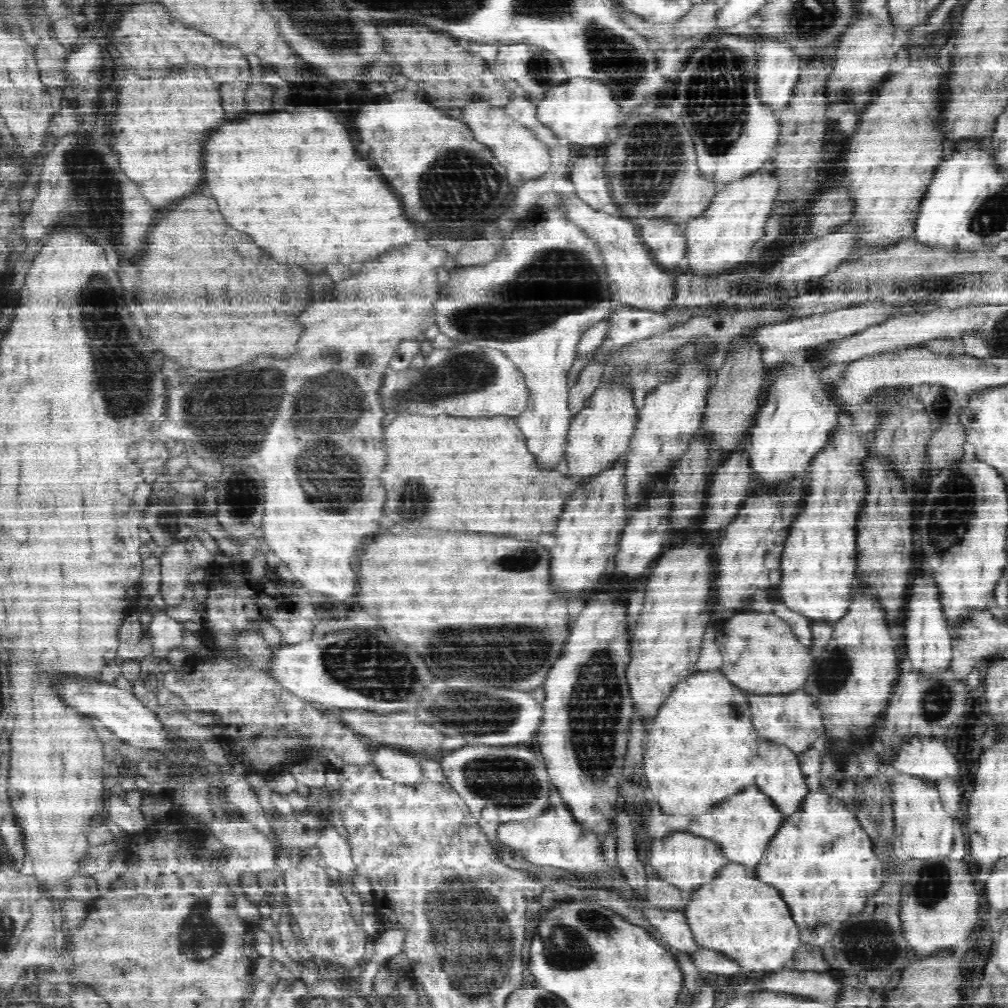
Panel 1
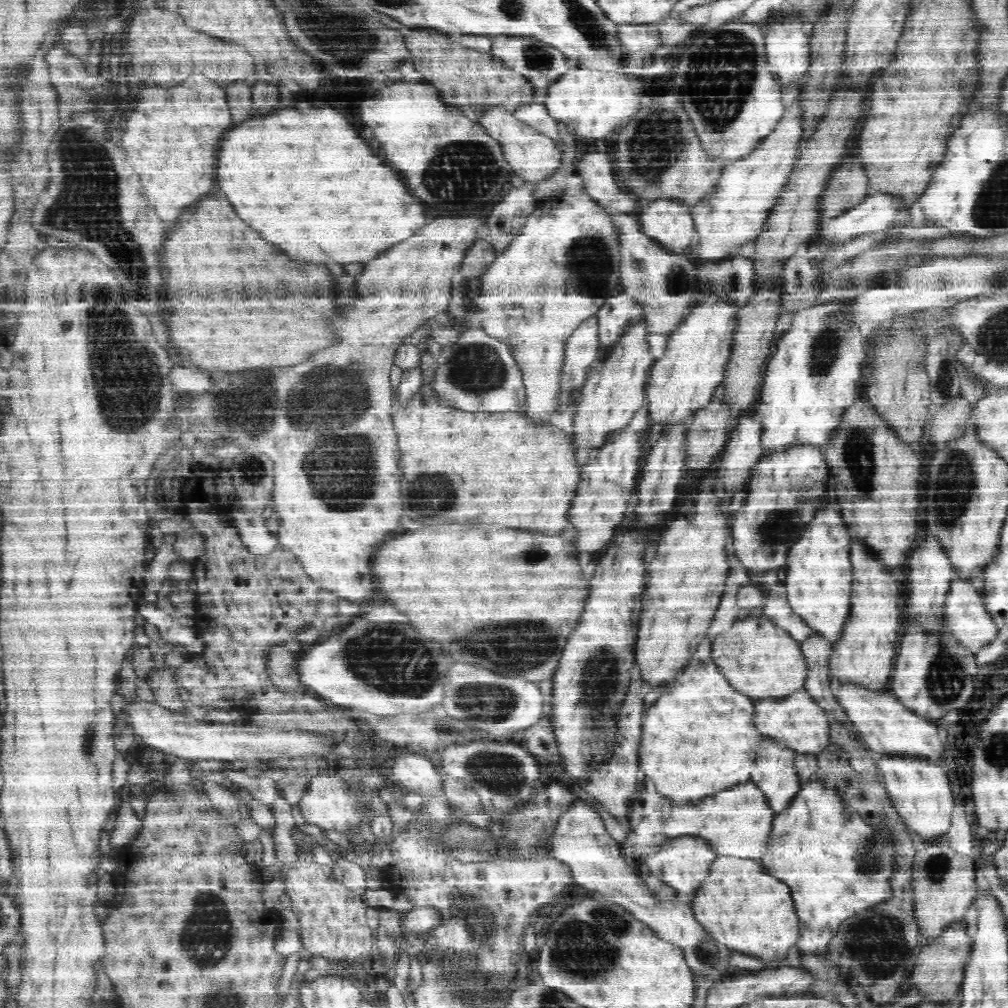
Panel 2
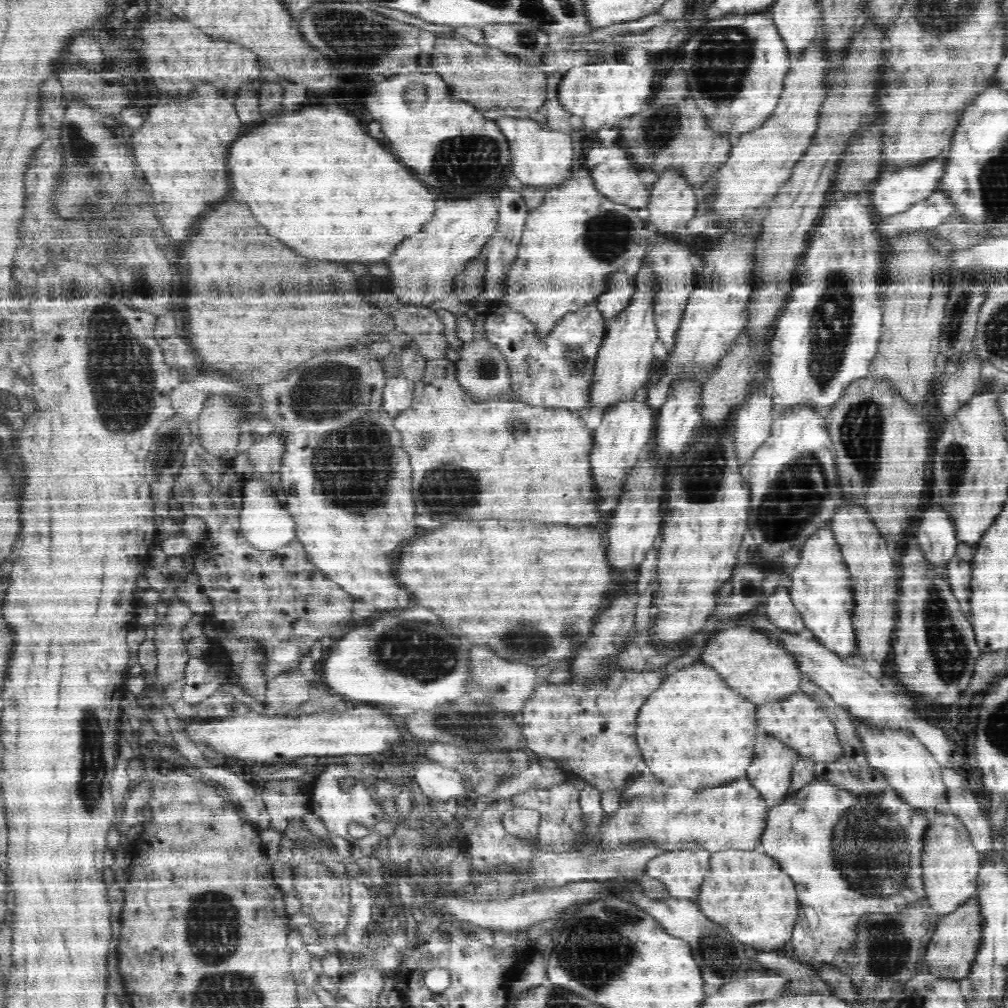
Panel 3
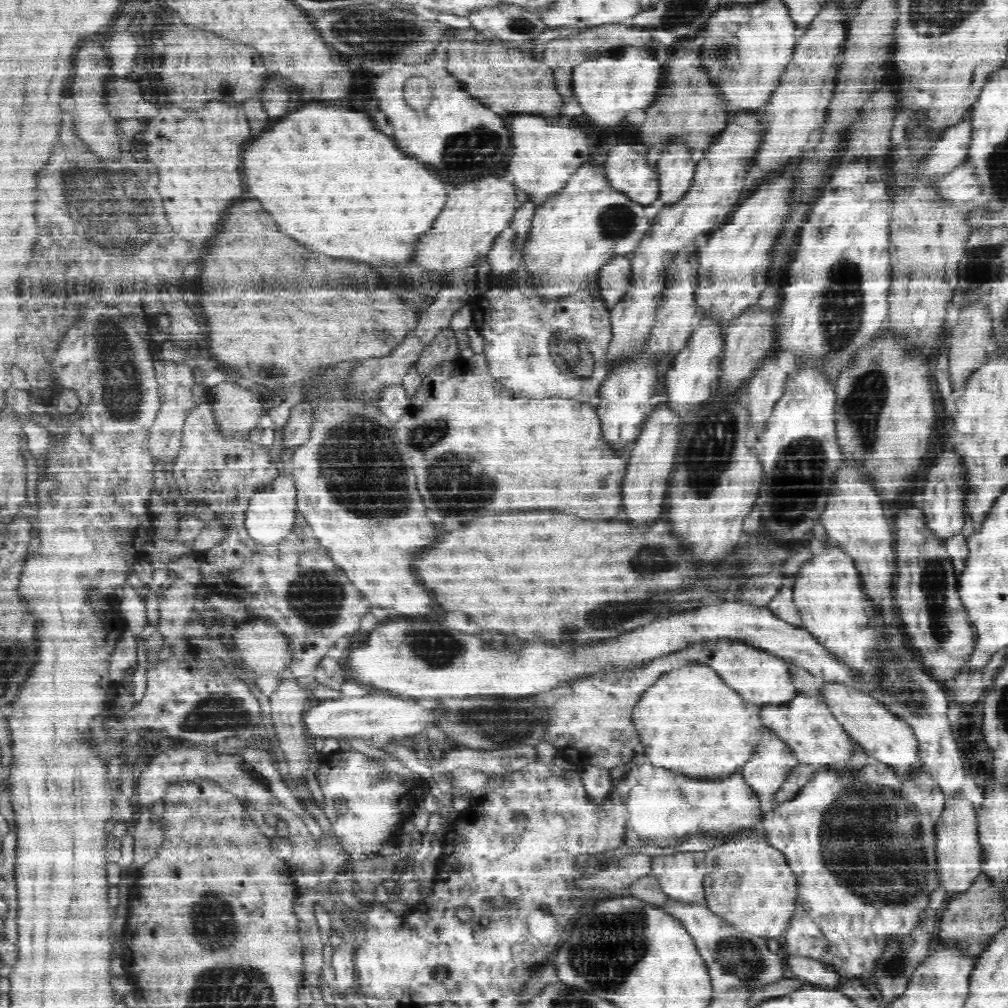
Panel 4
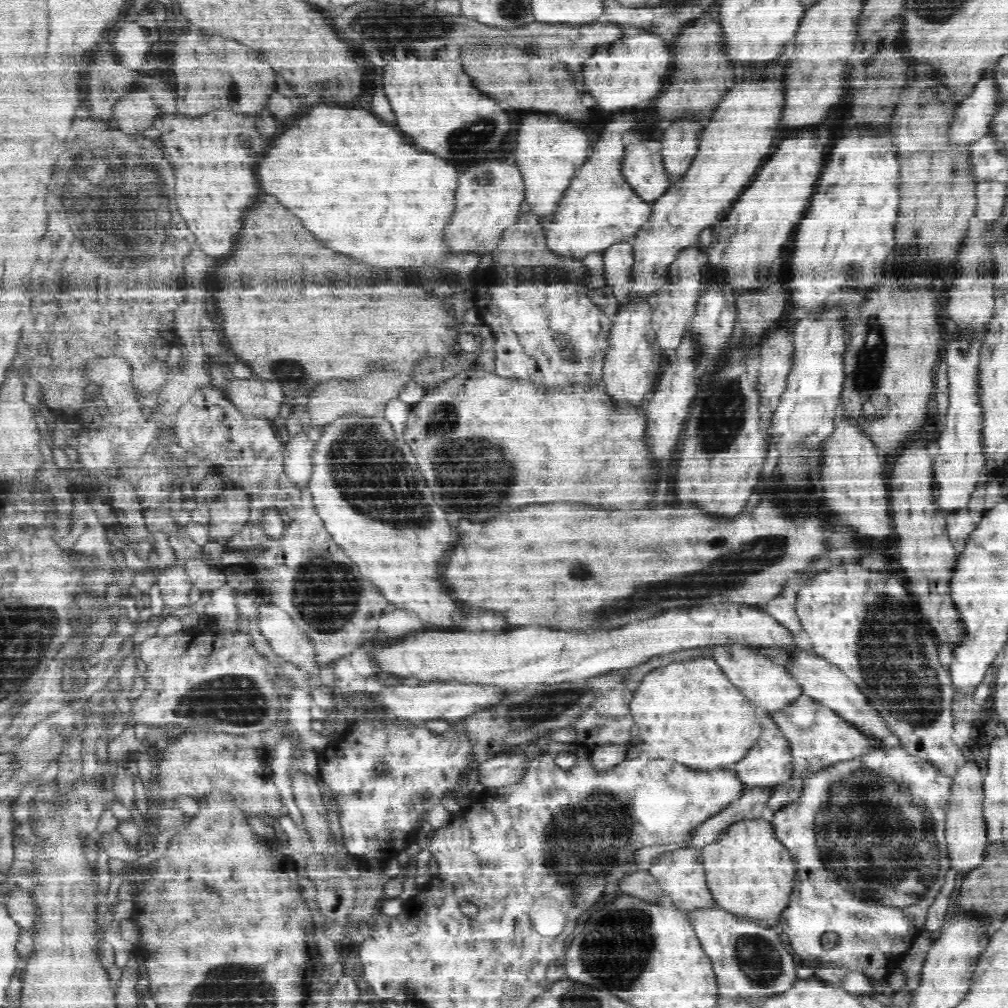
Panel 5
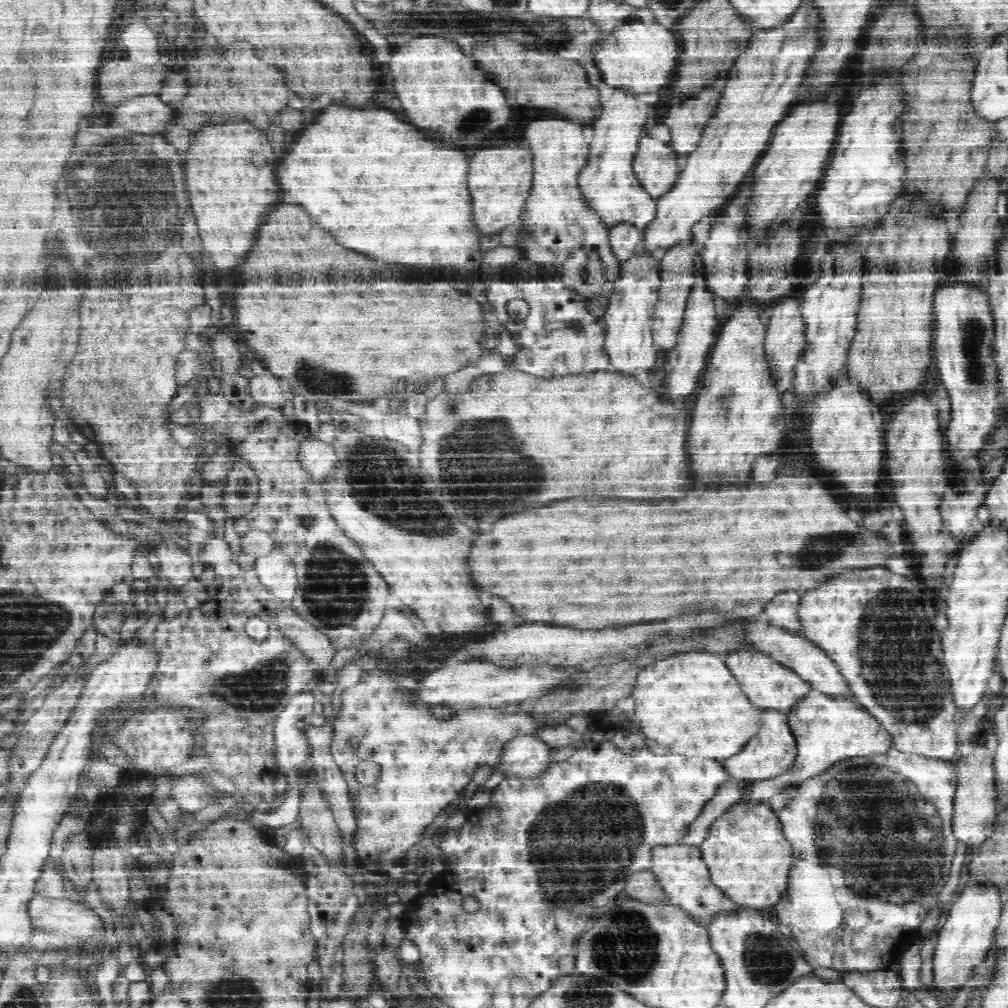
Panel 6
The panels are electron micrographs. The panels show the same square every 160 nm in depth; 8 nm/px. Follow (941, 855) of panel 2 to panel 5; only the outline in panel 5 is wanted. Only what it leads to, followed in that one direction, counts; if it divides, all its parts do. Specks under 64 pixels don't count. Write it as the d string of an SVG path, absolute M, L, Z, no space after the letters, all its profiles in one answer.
M968 761L956 770L952 783L951 803L946 815L946 837L951 866L958 872L968 872L984 861L989 843L987 817L984 816L984 777L976 761Z

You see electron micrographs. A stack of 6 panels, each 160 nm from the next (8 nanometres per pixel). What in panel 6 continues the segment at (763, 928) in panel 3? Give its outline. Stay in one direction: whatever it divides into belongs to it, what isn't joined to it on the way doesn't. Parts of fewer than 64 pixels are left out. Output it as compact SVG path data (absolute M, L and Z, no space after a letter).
M740 800L720 813L710 824L707 836L701 845L704 863L708 865L712 882L723 889L732 900L755 910L773 906L788 886L788 872L792 866L792 846L784 835L783 821L769 801Z

